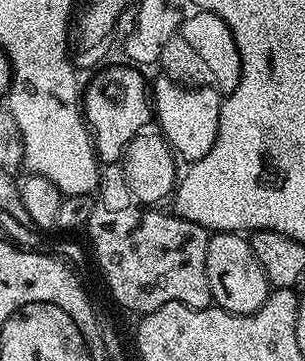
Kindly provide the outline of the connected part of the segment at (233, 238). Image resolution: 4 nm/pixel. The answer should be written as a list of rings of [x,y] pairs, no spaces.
[[[214,232],[206,253],[208,288],[213,305],[229,314],[255,314],[271,292],[271,284],[260,268],[260,260],[252,256],[249,237],[238,232]]]

